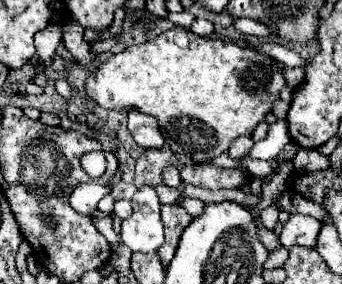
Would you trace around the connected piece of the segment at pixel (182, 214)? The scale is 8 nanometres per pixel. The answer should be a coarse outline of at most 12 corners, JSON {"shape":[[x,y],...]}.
{"shape":[[162,205],[166,241],[158,249],[168,265],[192,215],[182,205]]}

